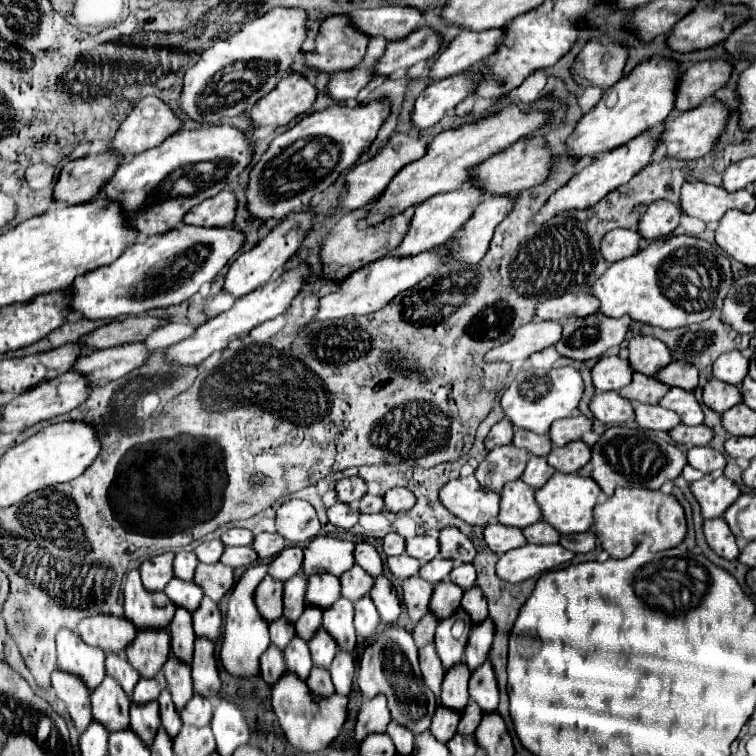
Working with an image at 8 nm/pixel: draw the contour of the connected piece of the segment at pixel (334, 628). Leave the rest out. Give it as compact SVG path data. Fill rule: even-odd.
M346 598L336 600L330 608L324 610L322 628L332 634L340 650L354 652L356 648L356 630L354 630L354 604Z

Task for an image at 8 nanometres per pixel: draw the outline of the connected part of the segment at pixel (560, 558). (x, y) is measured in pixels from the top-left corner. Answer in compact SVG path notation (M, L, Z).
M526 544L500 556L496 574L506 582L522 582L548 572L574 558L574 552L558 544Z

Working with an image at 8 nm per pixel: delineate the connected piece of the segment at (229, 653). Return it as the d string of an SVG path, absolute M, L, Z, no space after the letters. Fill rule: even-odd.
M260 562L250 566L244 576L236 582L230 602L228 602L228 612L226 612L226 624L224 624L224 634L222 634L222 650L220 650L220 660L222 666L232 674L232 676L258 676L260 674L260 656L264 650L270 646L270 632L268 632L268 620L260 616L256 602L254 602L254 592L256 586L262 582L262 578L268 574L268 564Z

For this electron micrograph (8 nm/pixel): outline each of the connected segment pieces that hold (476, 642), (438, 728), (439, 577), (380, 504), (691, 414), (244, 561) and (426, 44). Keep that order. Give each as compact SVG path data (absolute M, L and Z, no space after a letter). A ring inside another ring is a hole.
M490 618L472 626L472 634L468 638L468 646L466 646L466 654L464 654L464 662L468 664L470 670L474 670L476 666L480 666L488 660L488 652L490 652L494 634L496 634L496 626Z
M438 706L436 716L432 720L430 732L440 740L440 742L448 742L456 730L458 730L458 722L460 722L460 712L450 710L446 706Z
M434 558L432 562L426 562L422 568L420 568L420 578L436 584L436 582L442 582L450 576L454 568L454 562L452 560L444 560L444 558Z
M366 494L360 500L360 512L382 512L382 510L384 510L384 498L382 496Z
M670 388L670 392L660 400L660 406L678 412L682 418L682 424L688 424L688 426L698 426L704 420L702 406L698 404L694 392L688 392L684 388Z
M240 546L240 548L226 548L224 550L224 556L220 558L220 562L228 564L228 566L250 566L254 562L258 562L258 554L252 546Z
M428 26L418 28L406 38L390 42L384 56L374 66L374 72L376 76L402 74L416 62L432 58L440 50L440 46L442 46L442 36L438 32L434 32Z

